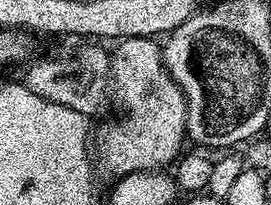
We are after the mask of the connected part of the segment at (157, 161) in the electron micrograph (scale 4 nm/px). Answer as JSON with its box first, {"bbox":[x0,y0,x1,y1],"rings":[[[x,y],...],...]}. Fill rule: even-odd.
{"bbox":[94,38,186,177],"rings":[[[155,38],[122,39],[115,44],[116,52],[110,55],[110,87],[124,106],[124,115],[104,123],[94,131],[94,167],[97,172],[105,171],[113,177],[130,175],[135,171],[158,171],[175,164],[181,154],[180,146],[186,143],[184,129],[184,94],[164,69],[164,53]]]}

